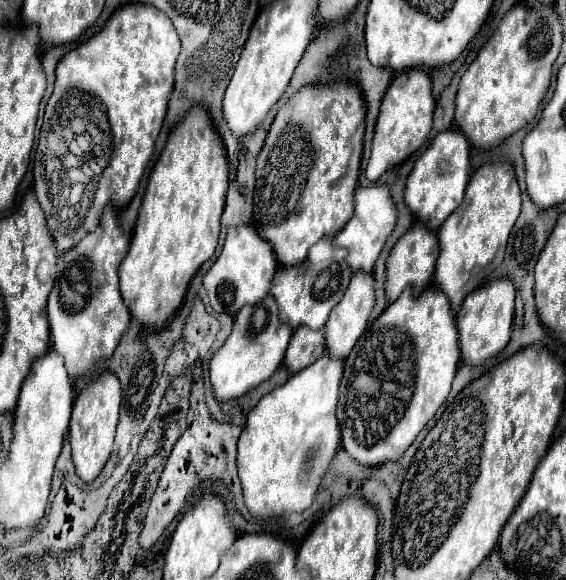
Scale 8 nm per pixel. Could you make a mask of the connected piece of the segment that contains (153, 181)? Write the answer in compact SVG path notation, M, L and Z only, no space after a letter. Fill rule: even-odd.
M193 106L169 134L149 176L133 242L119 268L121 296L141 324L161 328L179 308L193 274L213 256L227 184L229 164L223 140L209 114L201 106Z

